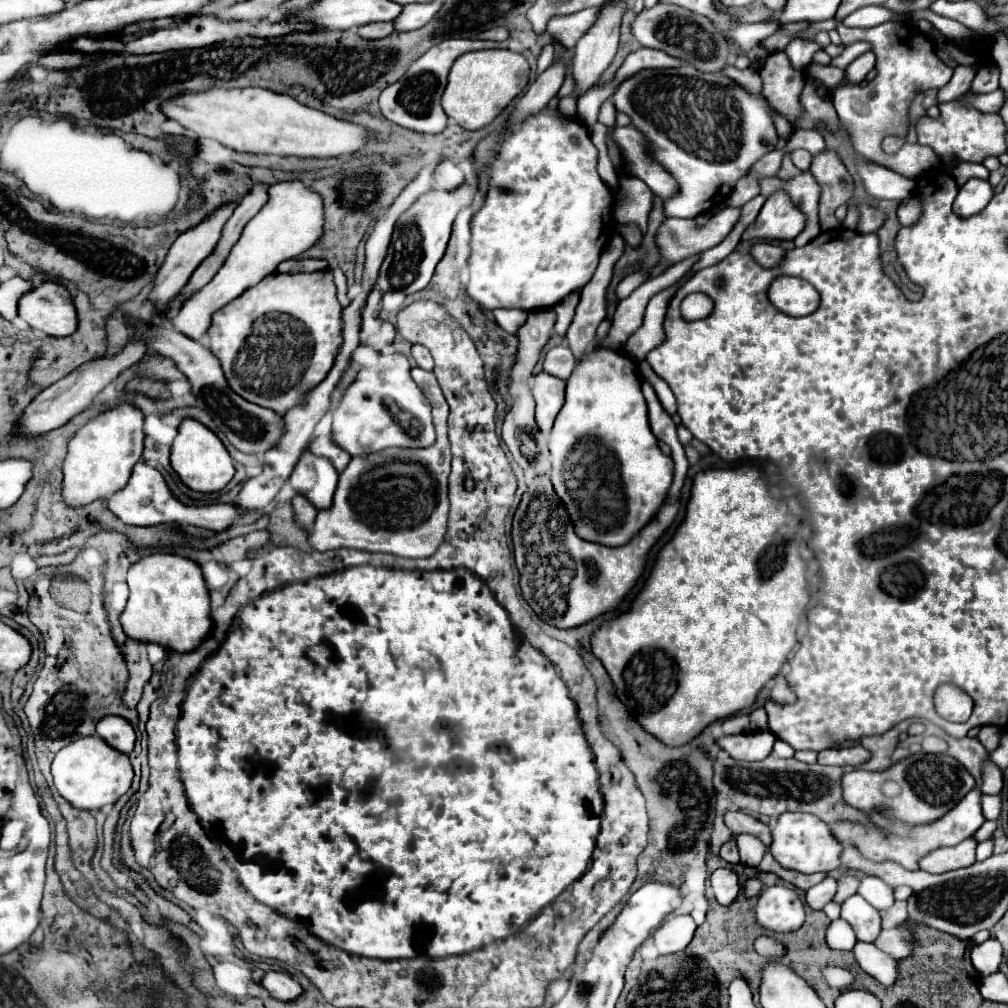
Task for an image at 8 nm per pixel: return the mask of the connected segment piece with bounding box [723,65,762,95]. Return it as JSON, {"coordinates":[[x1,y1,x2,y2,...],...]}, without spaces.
{"coordinates":[[727,65,723,72,750,94,758,95,758,93,762,93,762,79,760,79,757,70,754,70,751,67,739,70,734,66]]}

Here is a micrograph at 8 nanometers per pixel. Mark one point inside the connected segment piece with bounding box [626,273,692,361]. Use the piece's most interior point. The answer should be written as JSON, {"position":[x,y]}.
{"position":[650,334]}

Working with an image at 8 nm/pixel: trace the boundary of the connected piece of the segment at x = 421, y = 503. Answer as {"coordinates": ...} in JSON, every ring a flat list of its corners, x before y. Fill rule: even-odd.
{"coordinates":[[412,345,412,357,418,363,418,367,412,369,412,379,432,405,436,443,426,449,384,449,364,459,352,459,338,479,332,507,328,511,318,511,318,515,304,497,296,495,292,499,296,523,306,529,316,517,314,531,308,535,308,543,314,551,324,553,340,547,356,547,400,557,430,557,444,541,450,509,450,441,446,435,448,403,440,393,436,375,432,373,434,359,430,351,422,345]]}

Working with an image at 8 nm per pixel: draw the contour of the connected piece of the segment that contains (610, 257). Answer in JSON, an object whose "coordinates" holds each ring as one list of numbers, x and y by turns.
{"coordinates":[[614,235,614,237,608,241,608,245,604,247,604,251,602,251,600,265,598,265,592,281,590,281,590,283,582,289,582,293,580,293,580,303,578,303,578,307,576,307,574,321,572,321,572,325,568,327,568,333,566,333,568,345,570,345,576,361,580,361,582,357,586,357,586,355,590,353,594,341,596,341,596,327,598,327,600,321,606,317,606,287,608,287,610,281,612,281,612,269,614,269,616,261,620,259,622,251,624,251,624,239,622,239,620,235]]}

